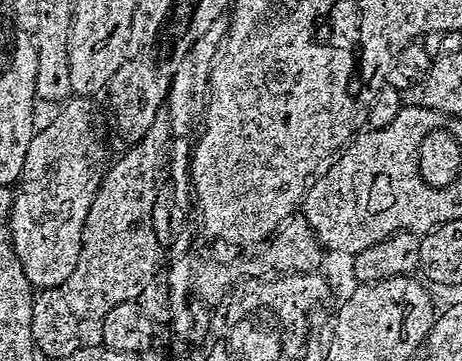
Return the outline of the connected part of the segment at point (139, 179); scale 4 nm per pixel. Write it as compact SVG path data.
M221 18L189 46L189 54L181 58L177 74L169 86L167 101L157 110L153 126L145 130L145 138L132 144L119 161L112 163L103 174L99 189L95 191L89 214L85 214L85 226L81 230L81 254L77 254L77 267L69 274L65 291L69 306L80 321L102 321L113 306L120 302L138 300L141 290L149 286L149 278L162 270L172 258L184 255L191 244L191 224L187 219L193 212L193 185L191 183L191 150L197 136L197 125L205 111L207 93L211 82L211 63L215 61L223 40L227 37L228 21Z

